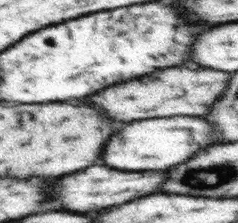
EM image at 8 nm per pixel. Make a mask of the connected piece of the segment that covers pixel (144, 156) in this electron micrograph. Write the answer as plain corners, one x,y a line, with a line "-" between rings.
176,116
176,118
150,118
140,122
130,122
120,132
112,134
108,146
104,146
102,162
110,168
126,168
130,172
140,170
168,170
180,162
186,162
196,150
216,144
210,136
212,126
200,118

